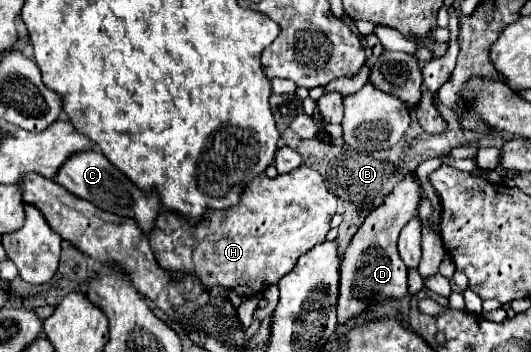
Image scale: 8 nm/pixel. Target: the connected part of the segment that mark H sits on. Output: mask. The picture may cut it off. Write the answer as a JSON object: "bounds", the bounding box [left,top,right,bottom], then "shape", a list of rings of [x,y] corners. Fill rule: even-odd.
{"bounds":[148,165,336,297],"shape":[[[300,165],[286,175],[276,175],[274,179],[266,177],[266,173],[256,175],[240,195],[240,201],[236,205],[228,209],[208,209],[208,213],[204,213],[204,217],[200,217],[196,223],[188,223],[188,219],[182,219],[174,211],[164,209],[158,215],[148,239],[154,257],[164,271],[182,275],[194,273],[206,291],[210,291],[214,285],[222,285],[226,289],[234,289],[240,297],[252,297],[278,283],[280,277],[294,269],[300,255],[326,241],[326,235],[332,229],[330,221],[334,213],[336,197],[326,189],[320,173],[306,165]]]}

